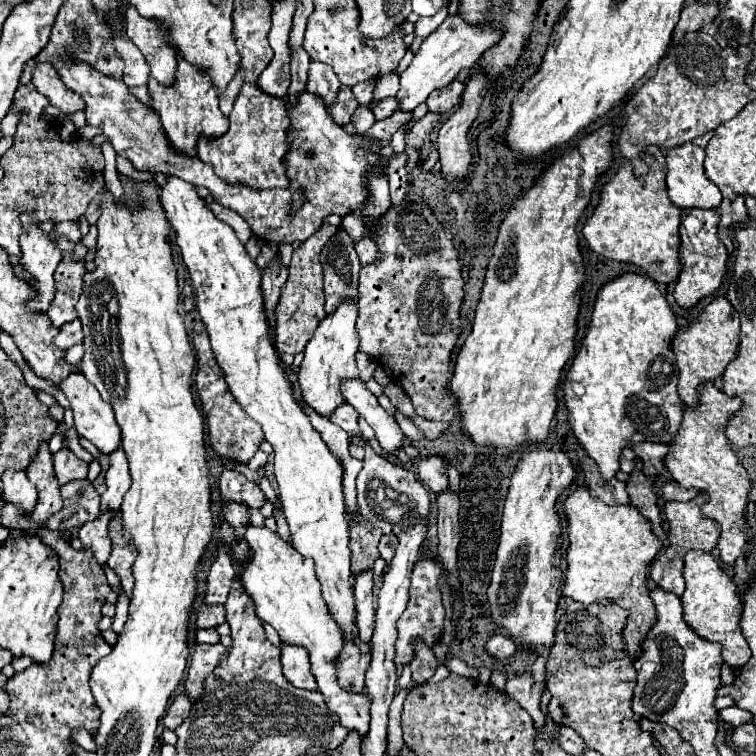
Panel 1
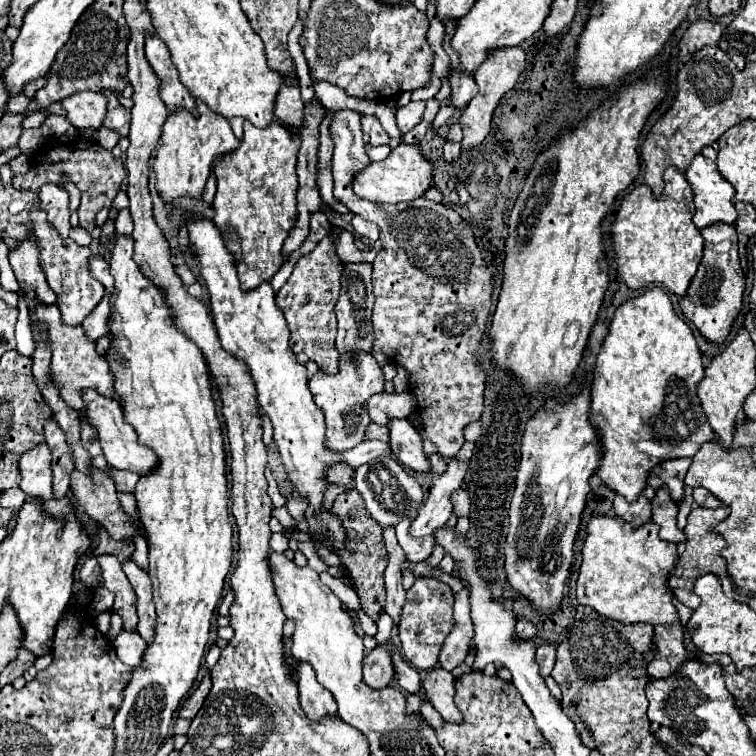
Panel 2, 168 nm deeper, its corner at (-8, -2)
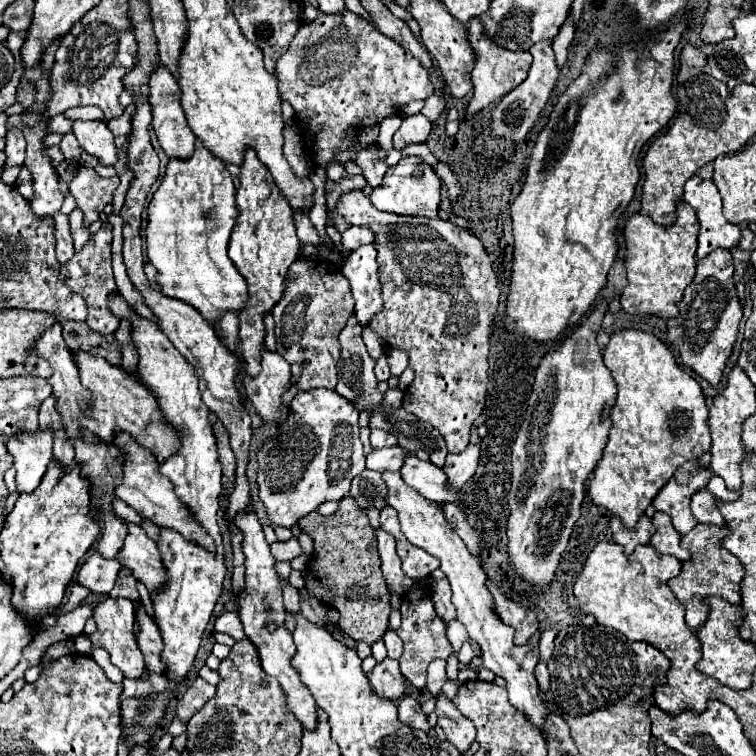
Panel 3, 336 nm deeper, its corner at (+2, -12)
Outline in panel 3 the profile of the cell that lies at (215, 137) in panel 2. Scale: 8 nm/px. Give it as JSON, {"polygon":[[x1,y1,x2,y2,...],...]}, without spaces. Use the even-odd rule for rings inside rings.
{"polygon":[[196,140,196,150,190,158,186,160,170,158,162,182,148,204,146,252,150,262,158,270,156,280,162,284,162,292,166,296,184,300,186,304,192,304,212,324,224,310,240,312,242,304,248,300,246,280,234,268,234,262,228,258,228,240,234,220,238,216,234,194,236,188,232,184,232,176,226,170,226,166,202,144,202,140]]}

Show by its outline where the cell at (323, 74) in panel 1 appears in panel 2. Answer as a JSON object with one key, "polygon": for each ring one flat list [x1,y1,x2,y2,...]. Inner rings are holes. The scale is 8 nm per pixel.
{"polygon":[[342,110,334,114,330,124,332,138,336,142,334,158,332,158,332,174,334,174,334,198,342,202,352,214,362,216,368,222,374,222,380,228,382,250,372,262,374,274,374,352,382,352,396,366,404,366,410,372,410,392,418,400,418,414,424,422,424,434,430,438,442,456,456,456,462,448,464,426,478,420,484,410,484,384,486,372,476,356,488,316,492,306,494,292,494,274,486,266,482,252,476,244,474,232,458,212,444,204,436,204,426,198,418,198,412,202,400,204,374,204,358,198,352,192,352,182,358,172,362,172,370,158,366,154,360,130,360,114,352,110]]}

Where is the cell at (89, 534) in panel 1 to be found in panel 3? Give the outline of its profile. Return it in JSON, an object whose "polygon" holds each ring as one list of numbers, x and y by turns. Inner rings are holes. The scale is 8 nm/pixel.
{"polygon":[[108,596,94,608,94,620,98,624,98,630,88,636,92,640,92,644,106,648,112,664,118,666,126,678,140,678,144,672,144,660,142,660,142,652,136,646,134,630,132,630,134,628,134,604,126,598]]}

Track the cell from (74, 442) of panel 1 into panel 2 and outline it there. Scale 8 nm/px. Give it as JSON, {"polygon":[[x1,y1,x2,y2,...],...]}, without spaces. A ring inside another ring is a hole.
{"polygon":[[112,470,110,472,112,480,116,482,116,488,118,492,126,492,126,494,134,494,134,488,136,488,136,482,138,482,138,474,132,474,132,472,120,472,120,470]]}

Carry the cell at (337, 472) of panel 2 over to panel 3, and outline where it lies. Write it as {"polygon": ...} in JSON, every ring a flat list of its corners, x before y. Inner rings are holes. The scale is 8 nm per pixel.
{"polygon":[[312,388,312,390,300,390,290,402,290,408,294,410,294,418,290,418,278,430,278,436,272,436,258,452,260,500,264,502,272,524,286,528,292,528,302,516,316,510,322,502,344,498,350,490,352,478,364,470,364,446,360,442,360,426,358,426,360,412,358,408,354,408,354,404,350,404,350,400,338,396,336,390]]}

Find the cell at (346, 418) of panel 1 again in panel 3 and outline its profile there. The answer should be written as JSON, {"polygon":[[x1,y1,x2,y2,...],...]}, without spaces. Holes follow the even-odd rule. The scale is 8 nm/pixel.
{"polygon":[[374,430,370,434,370,444,372,448,388,448,388,446,396,446,396,438,392,434,388,434,386,430]]}

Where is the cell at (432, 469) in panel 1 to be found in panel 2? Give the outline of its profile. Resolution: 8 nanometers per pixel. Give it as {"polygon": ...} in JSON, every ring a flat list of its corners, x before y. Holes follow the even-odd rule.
{"polygon":[[456,490,456,494,452,494,452,504,458,518,470,518,470,496,466,490]]}

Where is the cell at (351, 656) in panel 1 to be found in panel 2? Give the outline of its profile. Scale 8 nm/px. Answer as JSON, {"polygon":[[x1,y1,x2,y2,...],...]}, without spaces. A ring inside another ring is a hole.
{"polygon":[[376,646,364,658,364,682,372,688,386,688,394,680,392,654,386,646]]}

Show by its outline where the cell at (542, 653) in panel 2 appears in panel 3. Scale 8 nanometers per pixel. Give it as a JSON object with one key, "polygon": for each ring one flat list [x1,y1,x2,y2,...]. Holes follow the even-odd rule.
{"polygon":[[544,632,540,636,540,644,538,644,538,648,540,648,540,662,548,664,550,656,552,656,552,648,554,648,554,638,556,638,556,632]]}

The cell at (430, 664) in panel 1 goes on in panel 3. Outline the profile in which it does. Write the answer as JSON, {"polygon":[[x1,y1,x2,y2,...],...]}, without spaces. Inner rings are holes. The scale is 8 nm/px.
{"polygon":[[438,692,436,698,436,716,438,716,438,726,444,730,446,740,456,746,460,752,466,752,470,748,470,744,474,742,476,736,476,728,474,724,464,718,458,708,452,704,452,700,448,700,442,692]]}

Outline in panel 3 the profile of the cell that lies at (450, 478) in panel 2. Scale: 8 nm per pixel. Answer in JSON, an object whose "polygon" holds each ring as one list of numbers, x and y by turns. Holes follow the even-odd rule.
{"polygon":[[470,444,464,452,460,454,448,454,446,464,442,470,446,472,446,480,450,480,450,488,462,488,476,472,478,468,478,458,480,458,480,446]]}

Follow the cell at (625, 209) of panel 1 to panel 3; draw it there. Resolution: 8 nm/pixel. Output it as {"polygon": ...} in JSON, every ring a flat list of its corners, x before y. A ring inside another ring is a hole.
{"polygon":[[676,204,676,222,670,226,656,224,646,214,632,214,624,226,624,266,628,284,620,294,620,304,630,314,658,314,672,318,678,314,678,302,682,300,684,288,696,274,696,234,698,218,696,212,686,204]]}

